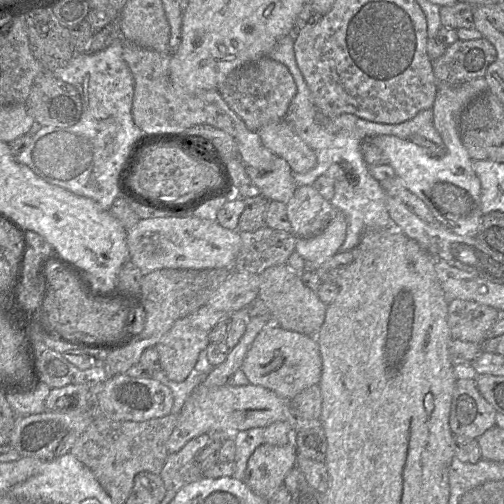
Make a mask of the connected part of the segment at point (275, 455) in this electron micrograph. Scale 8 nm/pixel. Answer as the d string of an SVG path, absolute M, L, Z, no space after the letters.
M292 440L284 446L263 443L248 459L243 482L255 494L268 500L294 467L296 450Z

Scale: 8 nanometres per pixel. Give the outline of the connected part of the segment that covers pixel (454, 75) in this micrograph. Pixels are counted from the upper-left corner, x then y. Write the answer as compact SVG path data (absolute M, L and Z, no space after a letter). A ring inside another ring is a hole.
M486 38L475 40L457 40L453 44L447 46L445 52L436 60L433 60L433 72L437 80L437 91L439 86L454 86L476 78L485 77L486 71L497 57L497 51L494 45Z

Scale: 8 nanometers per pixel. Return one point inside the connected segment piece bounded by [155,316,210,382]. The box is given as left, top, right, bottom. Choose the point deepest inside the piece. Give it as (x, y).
(179, 349)

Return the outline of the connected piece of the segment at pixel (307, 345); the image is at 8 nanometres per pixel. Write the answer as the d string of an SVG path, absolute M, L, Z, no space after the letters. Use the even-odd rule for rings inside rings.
M269 324L254 339L240 370L250 384L262 386L290 401L304 389L318 385L320 382L322 360L316 337L287 331L276 324Z

